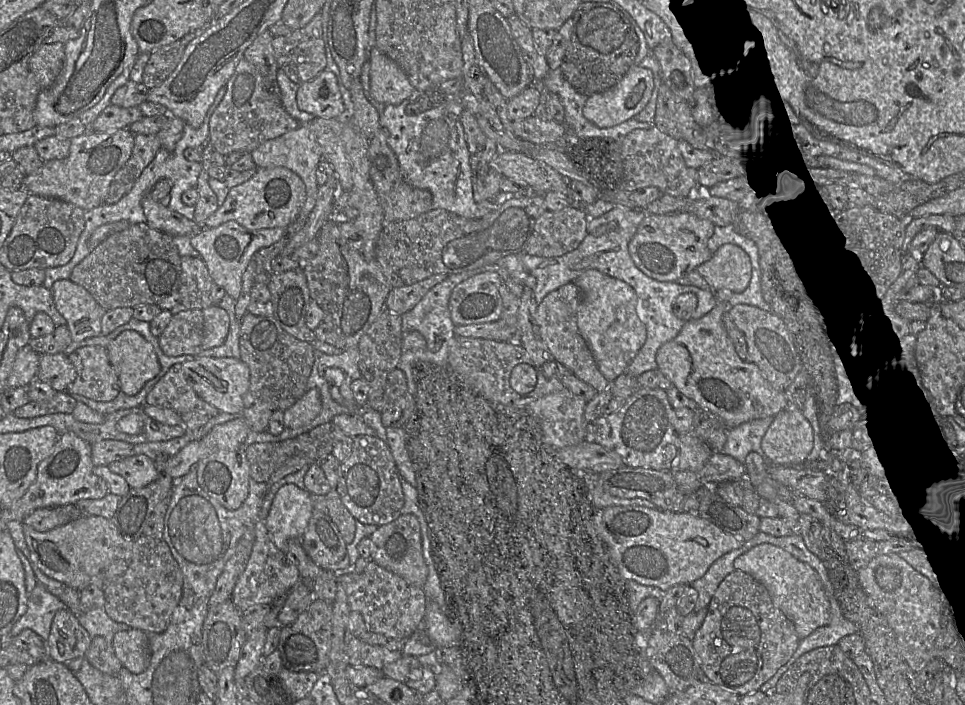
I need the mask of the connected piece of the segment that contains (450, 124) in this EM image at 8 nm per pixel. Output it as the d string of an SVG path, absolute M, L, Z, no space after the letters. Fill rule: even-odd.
M406 99L399 105L387 105L380 115L380 124L387 132L388 145L396 154L402 177L409 185L425 189L432 194L432 209L445 209L467 219L478 219L501 205L502 198L477 202L473 193L473 169L471 156L461 122L463 105L456 99L448 99L441 106L427 110L419 115L408 115L406 106L412 99Z

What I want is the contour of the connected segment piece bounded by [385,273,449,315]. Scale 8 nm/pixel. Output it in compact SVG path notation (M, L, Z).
M434 274L411 285L393 287L386 298L386 310L402 315L411 310L424 295L449 274Z

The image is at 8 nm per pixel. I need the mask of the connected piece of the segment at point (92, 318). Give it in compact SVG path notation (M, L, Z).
M62 279L53 284L51 292L58 312L66 320L72 342L101 335L102 318L107 311L85 288Z

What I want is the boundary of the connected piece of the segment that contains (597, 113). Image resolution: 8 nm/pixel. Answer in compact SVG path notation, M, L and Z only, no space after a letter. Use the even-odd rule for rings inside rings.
M632 65L614 87L588 97L583 114L599 128L609 128L634 118L648 104L654 89L654 78L650 69Z

